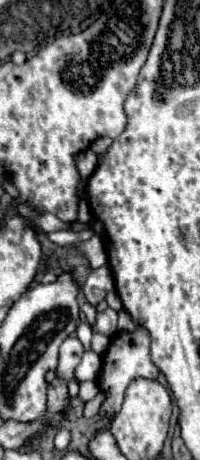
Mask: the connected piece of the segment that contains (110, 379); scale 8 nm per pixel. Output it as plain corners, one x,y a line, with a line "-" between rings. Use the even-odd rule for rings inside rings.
137,326
135,332
117,332
115,336
111,336
111,344
103,354
101,374
97,376
97,382
99,382
101,390
105,392
101,412
117,414
121,410
123,394
125,394
125,388
129,386
129,380
135,380
137,376
147,378
147,380
155,380
157,374
159,374
157,366
149,360
149,334
145,332
145,328

